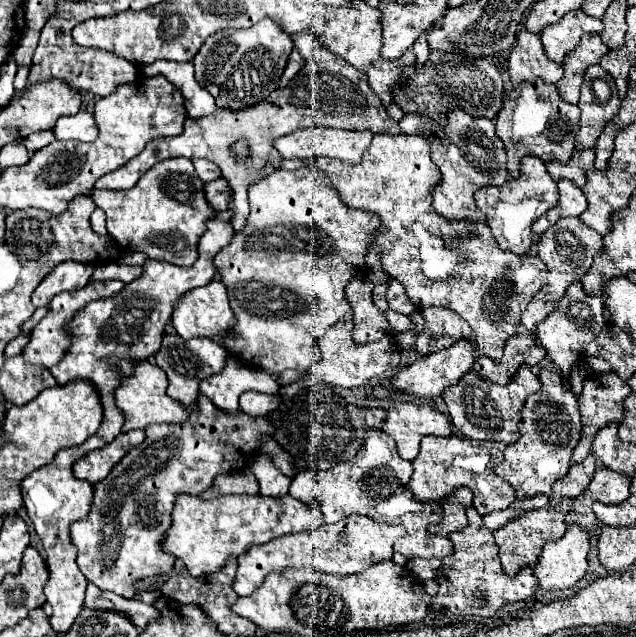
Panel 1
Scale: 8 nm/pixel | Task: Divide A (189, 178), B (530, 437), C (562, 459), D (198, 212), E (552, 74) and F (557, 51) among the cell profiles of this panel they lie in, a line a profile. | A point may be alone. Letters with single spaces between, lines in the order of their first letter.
A D
B C
E
F

